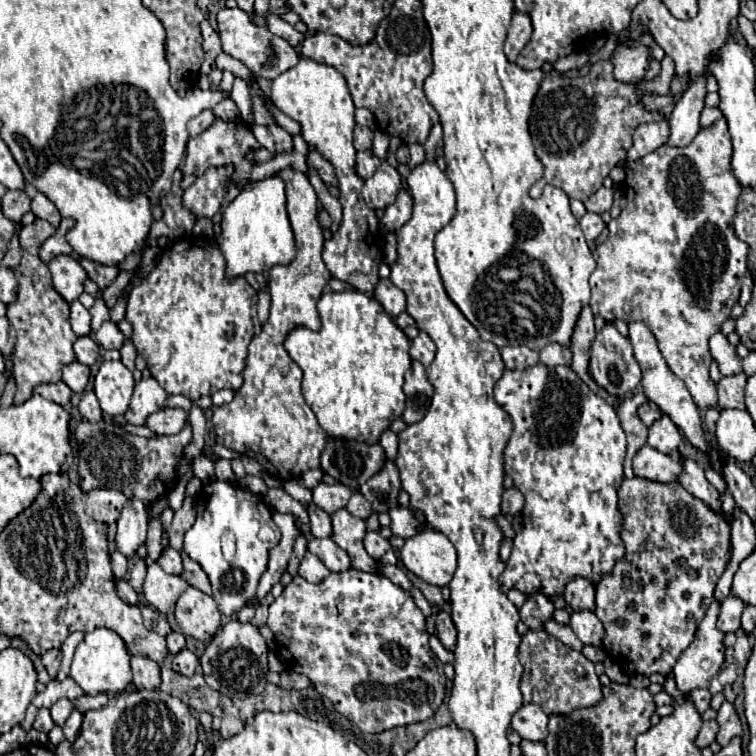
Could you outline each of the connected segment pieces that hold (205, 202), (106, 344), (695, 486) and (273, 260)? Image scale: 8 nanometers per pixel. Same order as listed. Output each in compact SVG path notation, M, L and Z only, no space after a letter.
M208 168L208 172L197 177L196 182L184 192L184 208L196 218L212 218L220 210L226 194L226 180L228 178L220 174L220 168Z
M104 322L102 328L94 334L94 338L106 350L108 348L122 348L122 344L124 344L124 336L114 322Z
M684 458L684 476L680 476L680 484L692 494L692 496L696 496L696 498L700 498L710 510L714 510L714 512L718 512L718 514L722 514L724 518L726 518L726 514L722 512L722 502L720 502L720 492L704 478L704 470L694 462L694 460L690 460L690 458Z
M278 176L244 186L224 210L220 226L222 234L216 242L226 258L228 280L236 280L248 272L264 274L272 266L286 266L296 258L296 242L286 214L284 182Z

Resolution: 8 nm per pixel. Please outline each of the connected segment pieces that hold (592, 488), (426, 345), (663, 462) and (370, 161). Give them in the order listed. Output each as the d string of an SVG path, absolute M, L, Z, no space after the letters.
M536 364L524 370L506 370L494 386L494 400L514 422L514 432L504 452L504 468L526 498L522 510L524 526L514 538L504 576L500 576L504 592L510 588L518 588L524 594L542 590L554 600L556 594L564 592L564 584L576 576L584 576L596 584L600 576L608 574L614 562L624 556L624 544L620 540L622 516L616 492L624 480L622 462L626 456L626 434L618 422L616 410L592 392L570 366L548 368Z
M420 330L418 336L410 344L410 356L414 360L420 360L424 366L428 366L434 360L434 354L436 354L436 346L434 346L432 338Z
M644 446L634 456L634 474L638 478L670 484L670 482L678 482L680 472L682 472L680 456L658 452L652 446Z
M372 150L358 152L358 156L356 156L356 174L366 180L366 178L370 178L374 174L378 164L380 164L380 160L372 154Z

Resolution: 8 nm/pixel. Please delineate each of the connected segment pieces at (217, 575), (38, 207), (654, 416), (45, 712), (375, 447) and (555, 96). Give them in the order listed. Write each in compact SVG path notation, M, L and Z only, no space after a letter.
M212 480L200 490L196 504L198 516L184 536L184 552L208 574L220 612L234 616L242 610L246 600L256 594L256 584L266 568L268 552L280 542L280 530L260 496L230 482Z
M36 194L32 200L32 212L36 218L42 218L46 222L50 222L54 228L60 224L60 214L56 210L56 206L44 196L44 194Z
M642 404L642 406L638 408L638 416L640 416L640 420L642 420L646 426L652 426L652 424L662 416L662 412L660 412L660 410L652 410L648 404Z
M40 708L38 714L36 714L36 720L34 720L34 728L48 734L48 732L52 730L52 726L54 726L54 722L52 722L50 710L48 710L48 708Z
M326 438L326 448L320 456L320 470L330 474L340 484L346 484L352 490L358 490L370 476L374 476L384 466L386 454L380 444L366 444L346 438Z
M610 60L592 64L586 76L562 78L558 72L550 72L542 84L534 98L530 136L538 160L544 164L544 176L530 188L532 198L540 198L544 186L550 184L564 190L568 198L586 202L610 170L624 162L634 128L642 122L664 119L659 112L644 112L640 100L636 100L634 84L612 78Z

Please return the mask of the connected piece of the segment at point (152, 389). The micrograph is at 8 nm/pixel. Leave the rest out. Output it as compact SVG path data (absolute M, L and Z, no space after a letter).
M142 378L142 382L136 384L130 406L124 414L128 424L144 426L148 416L166 408L168 394L160 388L160 384L154 378Z

